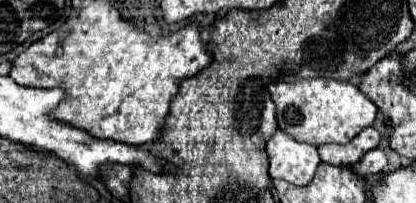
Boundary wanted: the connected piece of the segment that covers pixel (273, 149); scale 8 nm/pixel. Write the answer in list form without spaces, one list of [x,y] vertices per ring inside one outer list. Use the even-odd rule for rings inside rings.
[[[280,129],[272,135],[266,145],[270,157],[270,177],[284,179],[292,185],[308,185],[320,163],[314,145],[298,143]]]

